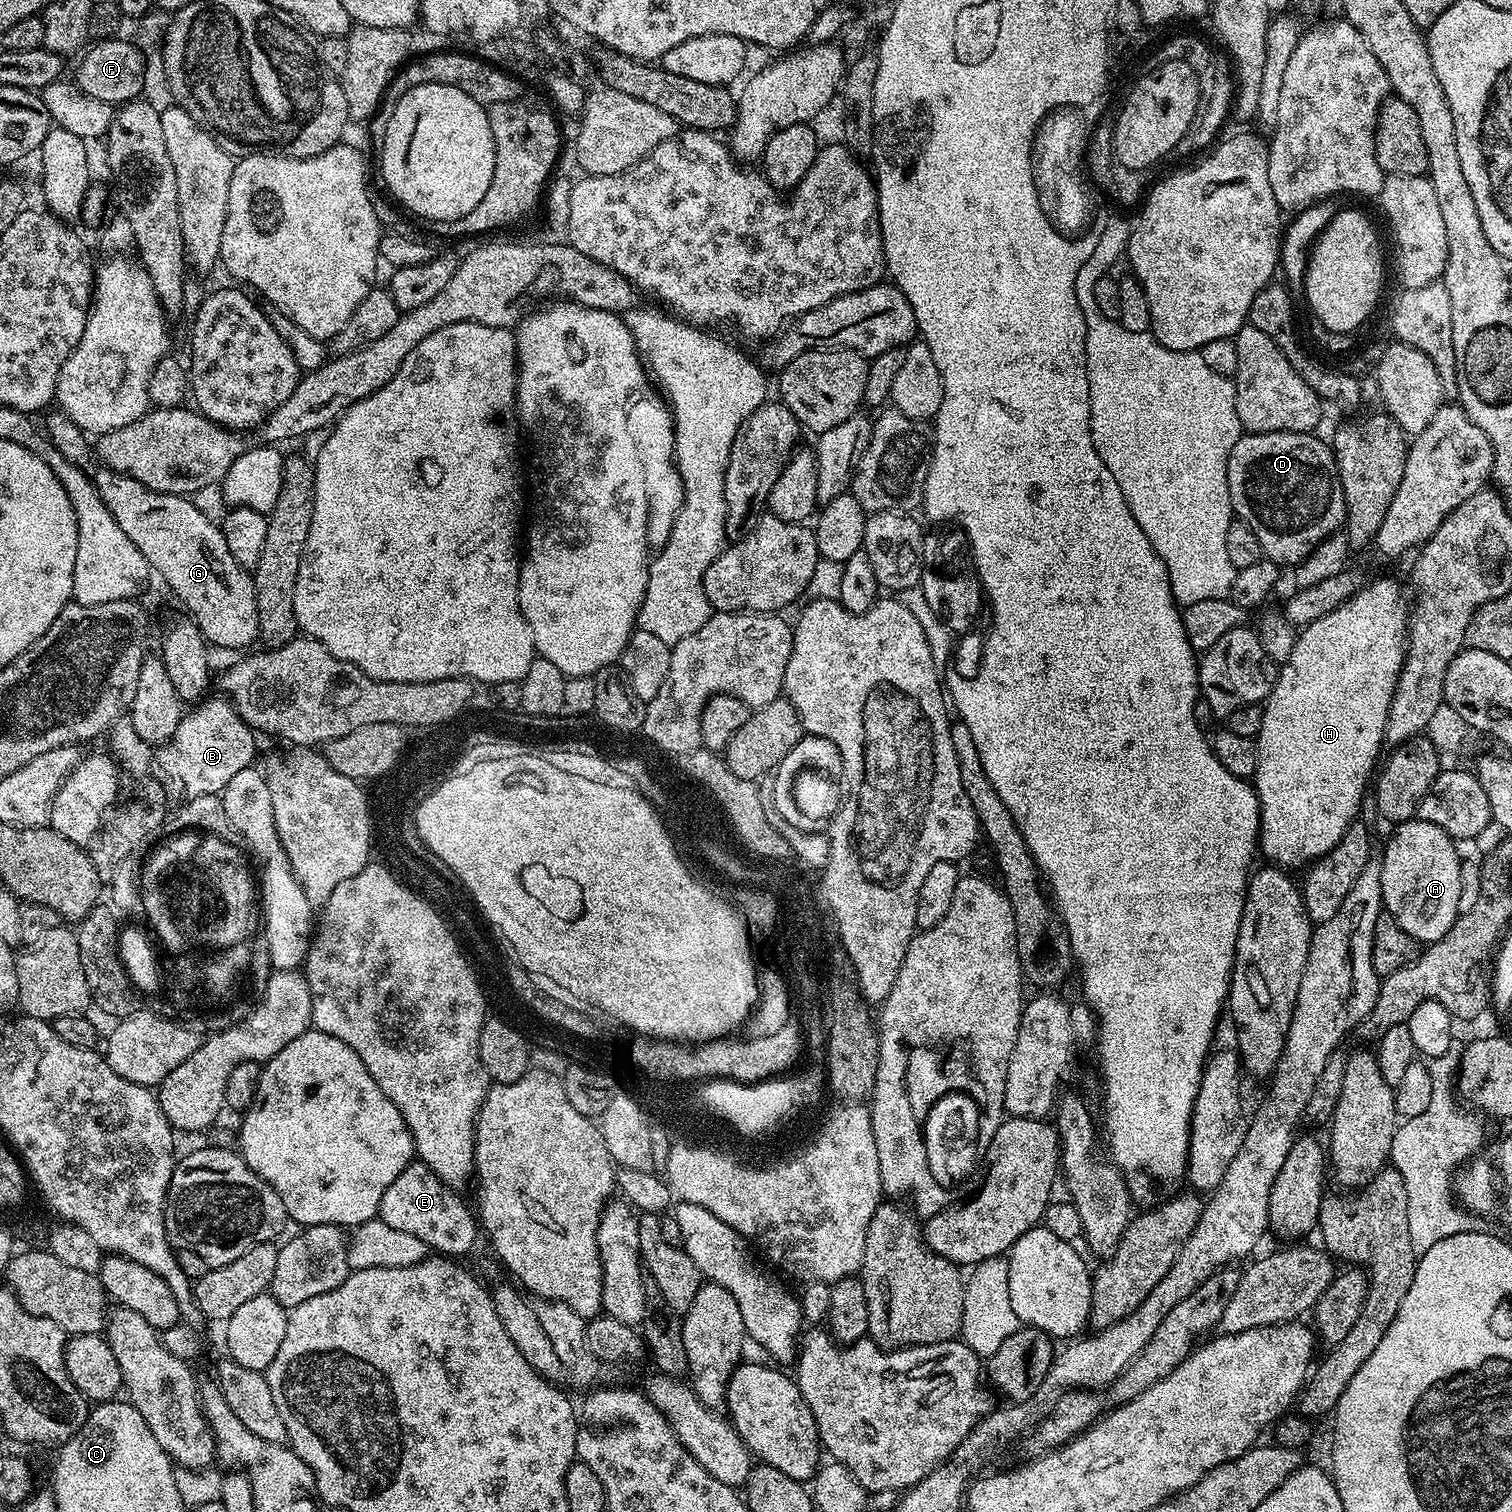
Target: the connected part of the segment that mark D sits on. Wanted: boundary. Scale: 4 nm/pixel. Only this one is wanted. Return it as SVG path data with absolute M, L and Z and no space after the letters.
M1250 432L1230 450L1232 511L1254 532L1263 555L1281 566L1299 566L1346 519L1336 455L1316 434Z

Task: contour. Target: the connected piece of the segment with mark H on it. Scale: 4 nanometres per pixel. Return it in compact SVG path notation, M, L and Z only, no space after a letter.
M1376 580L1373 584L1372 581L1365 583L1362 591L1355 592L1346 602L1342 602L1342 606L1338 606L1338 610L1330 610L1330 614L1326 614L1326 618L1318 618L1299 629L1294 648L1290 652L1290 656L1279 665L1276 684L1262 705L1264 709L1262 730L1254 737L1258 750L1258 766L1254 777L1254 787L1256 796L1260 800L1258 848L1262 856L1264 852L1265 858L1268 859L1265 861L1275 862L1285 870L1300 867L1303 869L1319 860L1320 857L1325 856L1330 850L1334 850L1334 846L1338 846L1342 834L1346 834L1348 827L1357 823L1359 816L1356 815L1361 815L1362 805L1366 799L1364 791L1367 788L1369 791L1370 781L1373 779L1378 768L1378 761L1381 759L1380 747L1385 747L1386 744L1384 731L1388 725L1388 715L1390 714L1392 699L1396 693L1396 683L1404 665L1404 653L1408 642L1409 615L1410 604L1409 601L1408 604L1404 601L1404 592L1400 589L1399 582L1396 580Z

